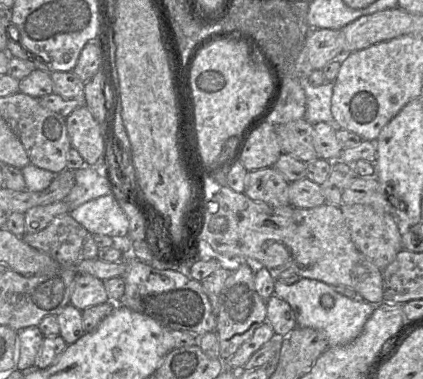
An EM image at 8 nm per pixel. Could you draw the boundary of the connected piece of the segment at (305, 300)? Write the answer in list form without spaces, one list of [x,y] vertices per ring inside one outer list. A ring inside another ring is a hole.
[[[301,278],[291,285],[276,280],[274,295],[282,298],[291,306],[296,316],[297,326],[322,331],[328,347],[345,345],[358,337],[375,309],[375,305],[369,302],[353,300],[335,291],[333,286],[309,278]],[[325,294],[331,295],[334,300],[334,305],[331,308],[324,308],[321,304],[321,297]]]

